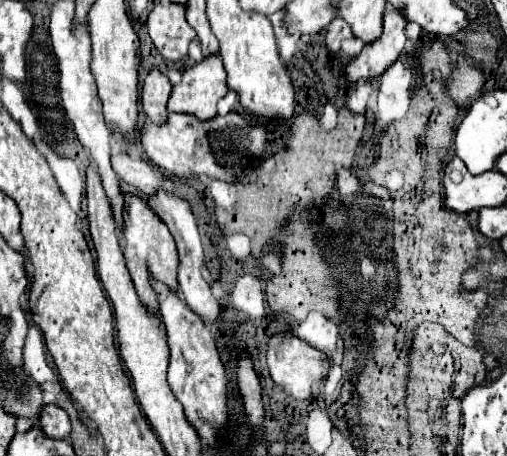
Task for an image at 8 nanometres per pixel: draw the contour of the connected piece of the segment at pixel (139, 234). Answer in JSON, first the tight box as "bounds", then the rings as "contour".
{"bounds":[123,195,179,313],"contour":[[[125,195],[123,217],[125,217],[123,255],[127,259],[127,269],[131,273],[131,281],[137,289],[137,295],[143,301],[143,305],[147,305],[147,309],[151,309],[151,313],[159,313],[159,301],[155,297],[155,289],[151,289],[151,279],[163,281],[173,293],[177,293],[179,253],[177,253],[175,239],[171,237],[171,231],[167,229],[167,225],[163,225],[163,221],[159,221],[159,217],[155,217],[153,211],[139,197]]]}

